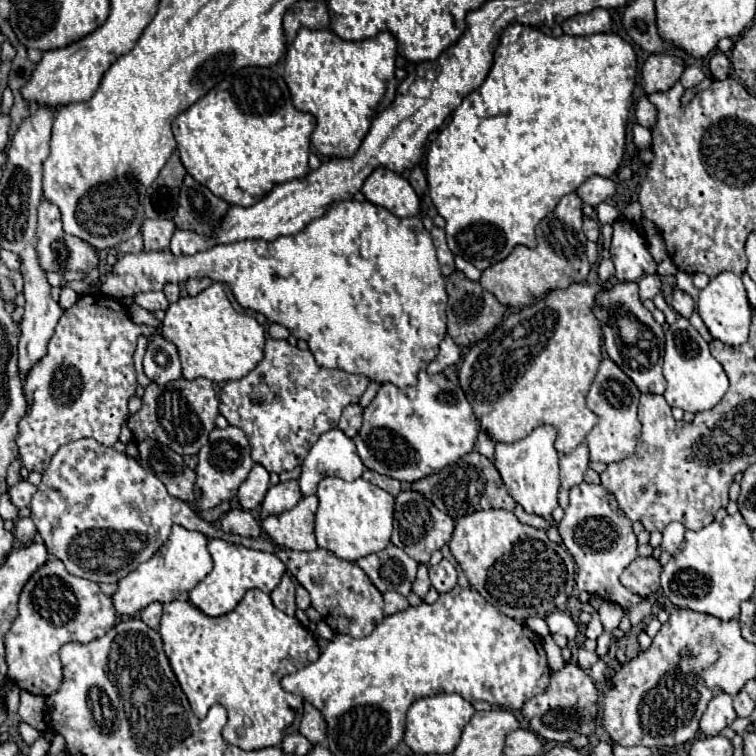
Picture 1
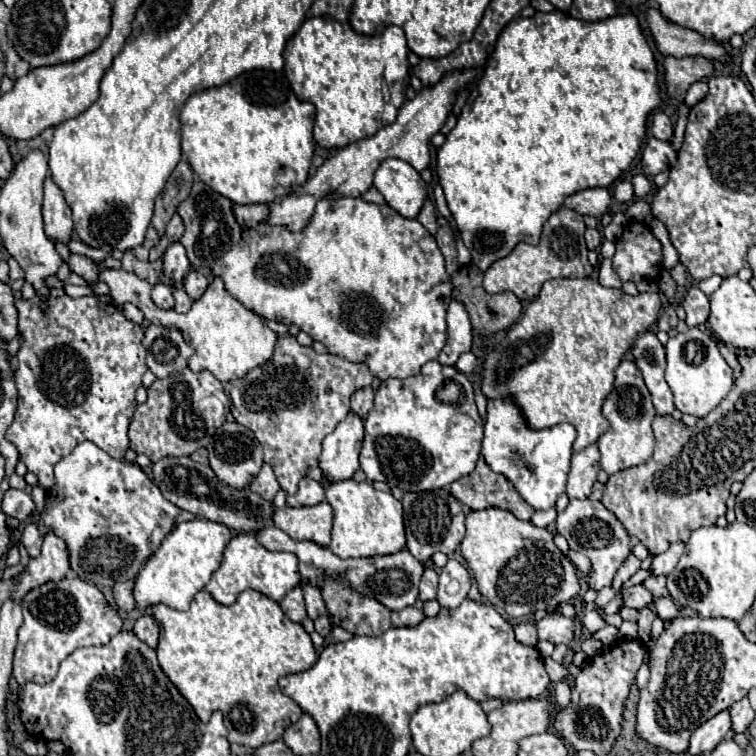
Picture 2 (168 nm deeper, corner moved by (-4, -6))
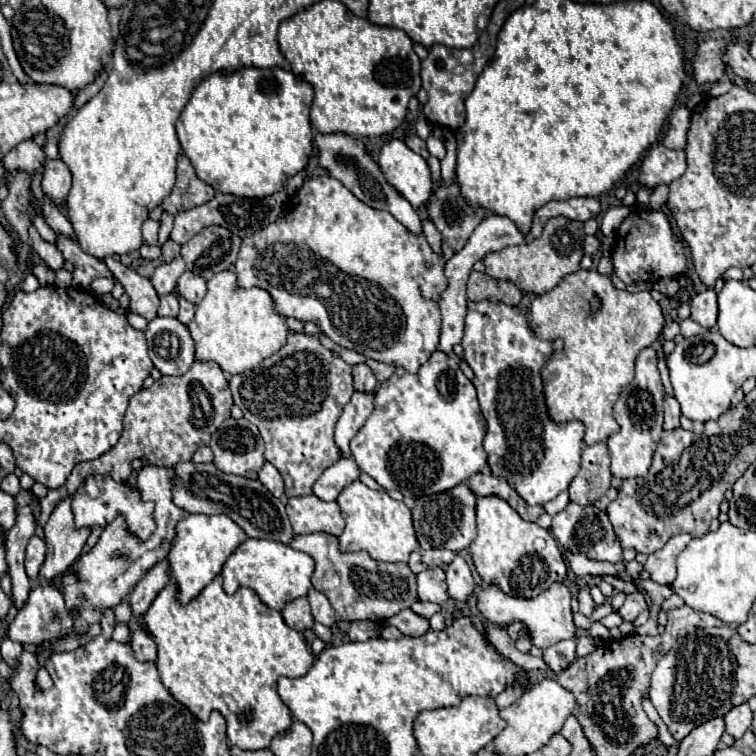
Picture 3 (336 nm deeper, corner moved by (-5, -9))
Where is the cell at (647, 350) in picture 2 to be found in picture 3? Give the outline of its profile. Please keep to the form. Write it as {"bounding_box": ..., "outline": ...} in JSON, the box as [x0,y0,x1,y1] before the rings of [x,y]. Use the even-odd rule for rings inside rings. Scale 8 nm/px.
{"bounding_box":[664,395,682,431],"outline":[[[666,395],[666,399],[664,399],[664,429],[668,429],[668,431],[678,429],[680,427],[680,415],[682,415],[682,411],[680,411],[678,401],[674,397]]]}

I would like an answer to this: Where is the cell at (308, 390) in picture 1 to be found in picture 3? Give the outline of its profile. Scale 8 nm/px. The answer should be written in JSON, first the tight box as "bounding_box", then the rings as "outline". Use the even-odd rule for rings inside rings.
{"bounding_box":[230,333,354,495],"outline":[[[290,333],[288,343],[278,353],[264,359],[254,369],[248,369],[240,375],[232,375],[230,389],[234,395],[234,403],[242,409],[244,417],[258,425],[260,435],[266,443],[266,461],[270,461],[282,473],[286,495],[310,495],[312,485],[322,475],[322,471],[342,457],[342,453],[338,453],[338,445],[334,445],[334,425],[344,405],[350,401],[350,395],[354,393],[352,365],[344,363],[330,349],[322,347],[318,335]]]}

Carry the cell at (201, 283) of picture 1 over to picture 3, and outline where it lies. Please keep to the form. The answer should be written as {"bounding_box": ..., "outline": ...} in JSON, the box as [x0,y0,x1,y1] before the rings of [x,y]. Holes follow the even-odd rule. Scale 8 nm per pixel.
{"bounding_box":[176,271,206,305],"outline":[[[184,271],[176,287],[178,287],[178,293],[194,305],[198,305],[206,295],[206,281],[200,275],[194,275],[192,271]]]}

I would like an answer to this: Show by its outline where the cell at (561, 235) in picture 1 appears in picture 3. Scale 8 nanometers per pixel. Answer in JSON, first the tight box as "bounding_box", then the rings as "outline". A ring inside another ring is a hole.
{"bounding_box":[484,217,584,295],"outline":[[[552,217],[546,221],[544,231],[538,239],[526,243],[526,245],[508,245],[500,251],[490,251],[484,257],[486,273],[496,279],[510,279],[518,285],[518,289],[526,293],[542,295],[556,287],[566,275],[576,273],[580,269],[580,259],[584,243],[584,227],[580,221],[570,221],[566,217]]]}

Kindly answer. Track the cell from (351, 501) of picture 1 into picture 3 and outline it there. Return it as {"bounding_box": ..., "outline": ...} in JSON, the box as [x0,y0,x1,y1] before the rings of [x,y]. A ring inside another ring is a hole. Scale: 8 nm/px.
{"bounding_box":[336,481,418,563],"outline":[[[362,481],[348,485],[336,501],[346,519],[344,533],[338,537],[340,551],[368,551],[376,561],[408,563],[410,553],[418,547],[418,539],[412,525],[412,513],[402,501],[392,499],[388,493],[372,491]]]}

